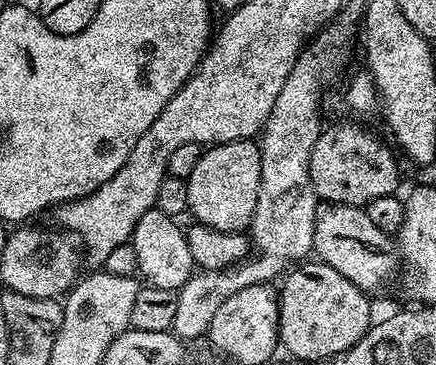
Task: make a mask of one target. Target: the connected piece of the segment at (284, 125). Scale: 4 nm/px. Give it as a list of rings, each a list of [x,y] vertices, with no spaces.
[[[329,26],[318,32],[312,43],[302,51],[291,74],[287,74],[287,82],[283,82],[283,91],[279,93],[279,98],[275,98],[275,107],[271,109],[271,114],[260,133],[259,198],[255,202],[253,221],[247,229],[255,255],[235,268],[224,268],[218,272],[198,271],[179,289],[175,322],[171,331],[183,342],[190,342],[189,340],[195,339],[196,336],[204,337],[211,326],[215,310],[218,310],[231,294],[236,294],[247,286],[276,281],[286,269],[304,261],[308,257],[305,255],[313,252],[319,201],[315,194],[315,186],[311,182],[309,167],[311,150],[315,150],[315,142],[323,131],[321,95],[324,94],[325,88],[331,87],[344,74],[345,67],[353,56],[352,34],[345,28],[333,27]]]

